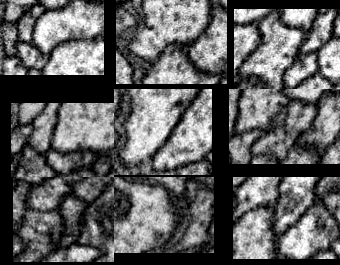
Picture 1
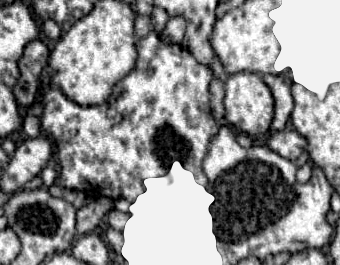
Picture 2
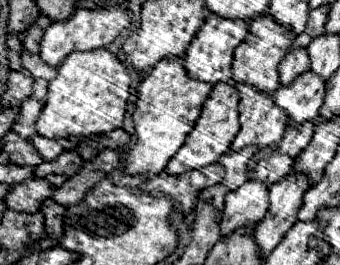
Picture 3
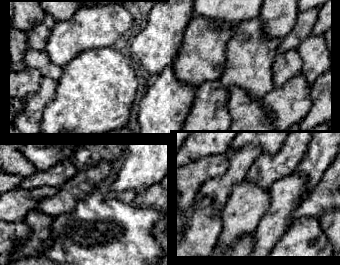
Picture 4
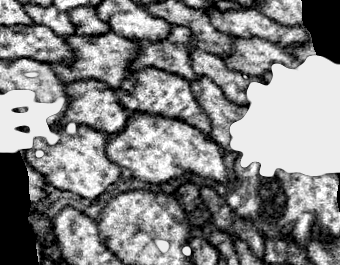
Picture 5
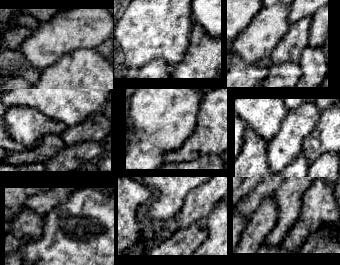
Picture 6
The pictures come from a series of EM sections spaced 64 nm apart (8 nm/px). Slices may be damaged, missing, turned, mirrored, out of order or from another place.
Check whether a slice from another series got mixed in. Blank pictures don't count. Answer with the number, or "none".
2

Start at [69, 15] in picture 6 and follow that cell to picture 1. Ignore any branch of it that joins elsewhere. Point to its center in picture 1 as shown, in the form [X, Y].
[81, 20]

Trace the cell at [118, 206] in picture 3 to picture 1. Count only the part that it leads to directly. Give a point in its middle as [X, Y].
[116, 221]

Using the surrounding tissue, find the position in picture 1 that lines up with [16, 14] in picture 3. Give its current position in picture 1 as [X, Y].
[6, 0]

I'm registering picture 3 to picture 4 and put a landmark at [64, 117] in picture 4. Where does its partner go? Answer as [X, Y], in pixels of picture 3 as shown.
[54, 116]

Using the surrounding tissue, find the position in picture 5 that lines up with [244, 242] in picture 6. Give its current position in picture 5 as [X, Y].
[275, 41]

